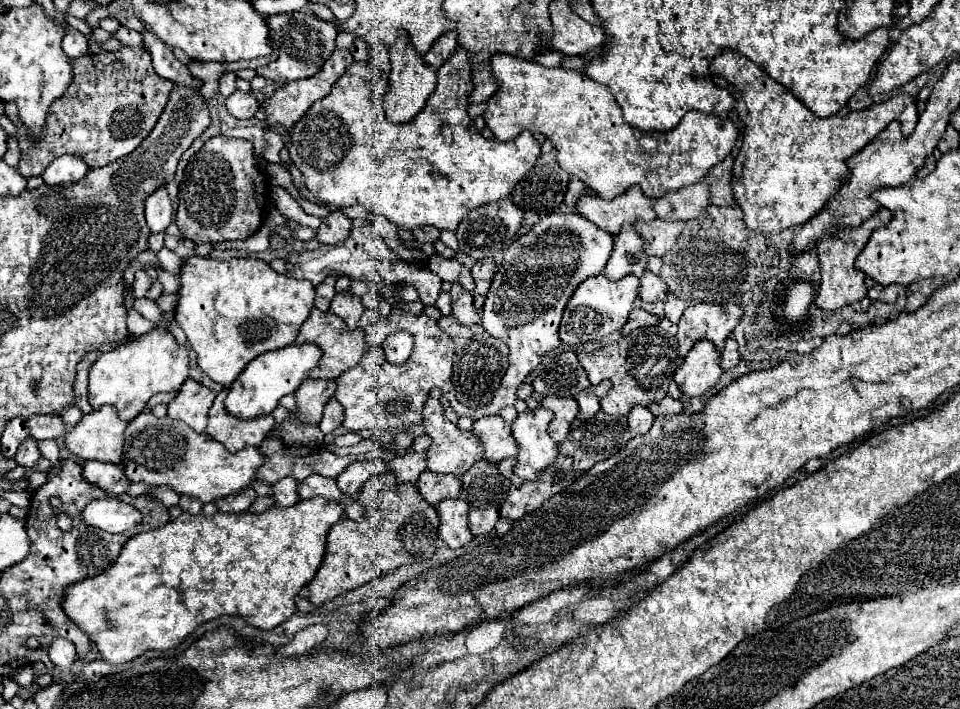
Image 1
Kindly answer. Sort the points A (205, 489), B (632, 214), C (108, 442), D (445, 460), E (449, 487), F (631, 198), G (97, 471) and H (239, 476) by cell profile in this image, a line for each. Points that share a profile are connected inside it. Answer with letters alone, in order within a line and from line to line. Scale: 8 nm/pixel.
A H
B F
C
D
E
G

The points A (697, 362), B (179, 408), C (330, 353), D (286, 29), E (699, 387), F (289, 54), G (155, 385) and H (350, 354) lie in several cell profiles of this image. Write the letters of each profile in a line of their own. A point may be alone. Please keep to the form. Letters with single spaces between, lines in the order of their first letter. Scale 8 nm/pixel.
A E
B
C H
D F
G

